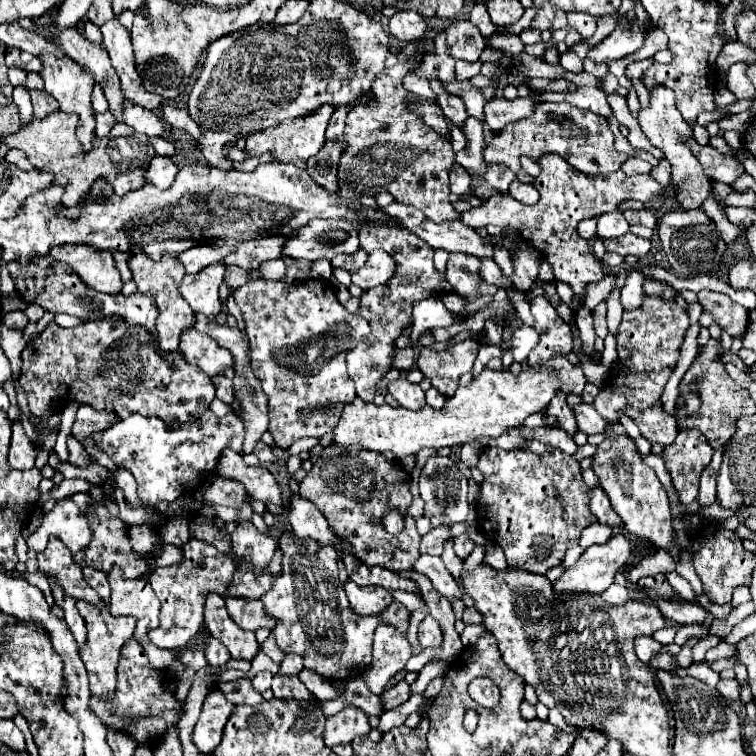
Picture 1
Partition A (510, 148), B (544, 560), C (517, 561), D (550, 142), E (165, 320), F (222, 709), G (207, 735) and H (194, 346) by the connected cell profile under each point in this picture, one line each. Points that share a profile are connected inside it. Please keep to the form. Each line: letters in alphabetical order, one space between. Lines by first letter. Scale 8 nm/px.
A D
B C
E
F G
H

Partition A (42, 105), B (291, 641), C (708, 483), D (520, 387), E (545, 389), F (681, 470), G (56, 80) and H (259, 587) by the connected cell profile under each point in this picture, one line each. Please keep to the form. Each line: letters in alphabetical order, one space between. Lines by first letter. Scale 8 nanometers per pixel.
A
B
C
D E
F
G
H

